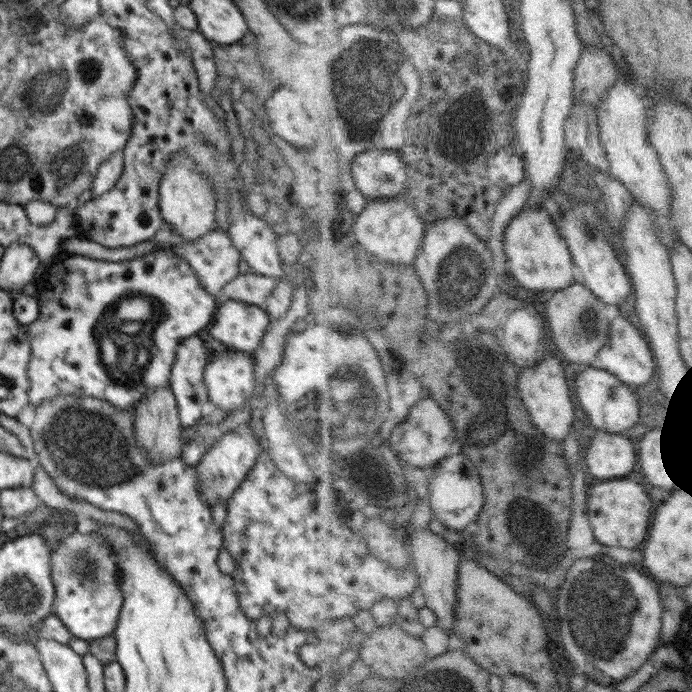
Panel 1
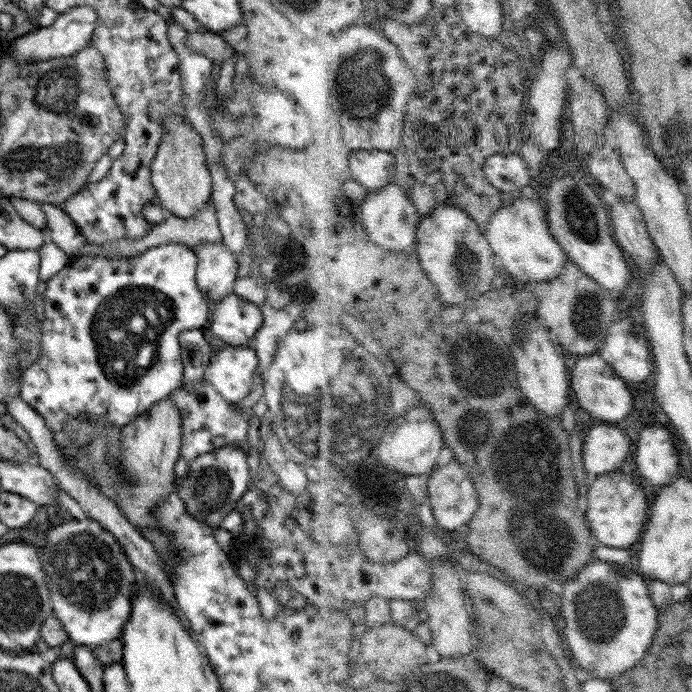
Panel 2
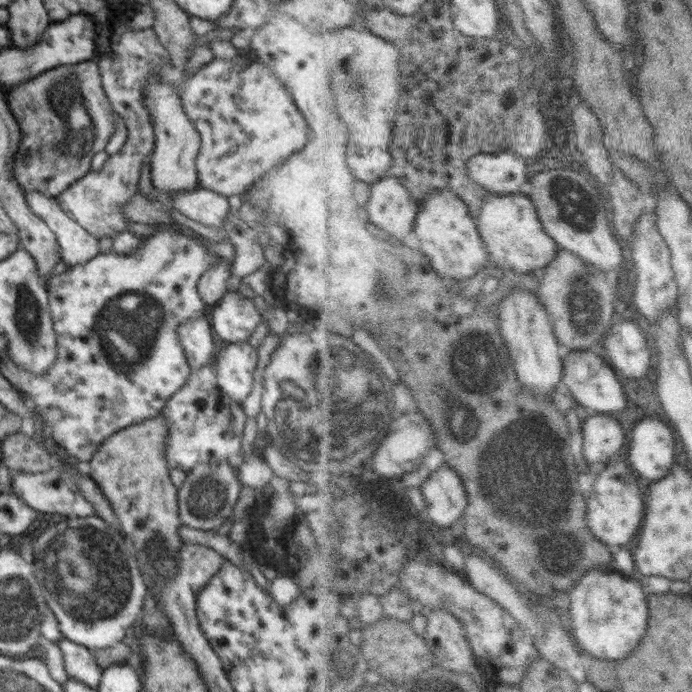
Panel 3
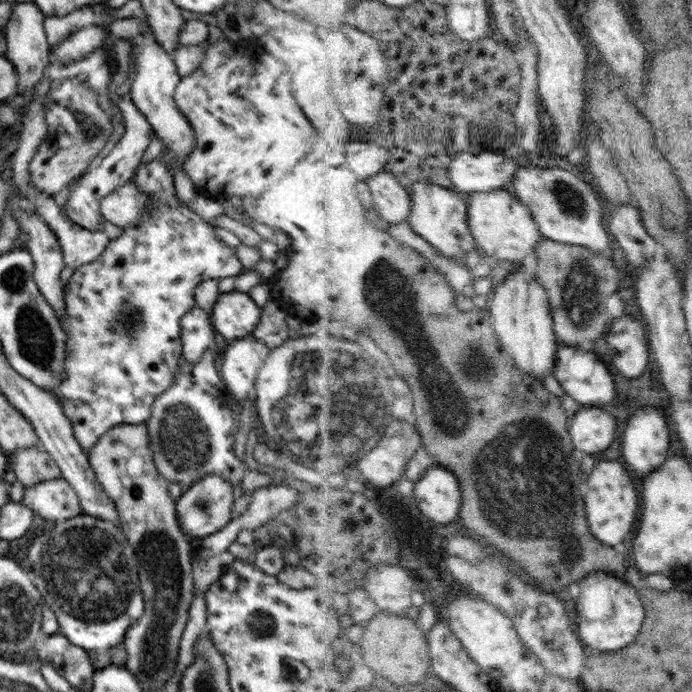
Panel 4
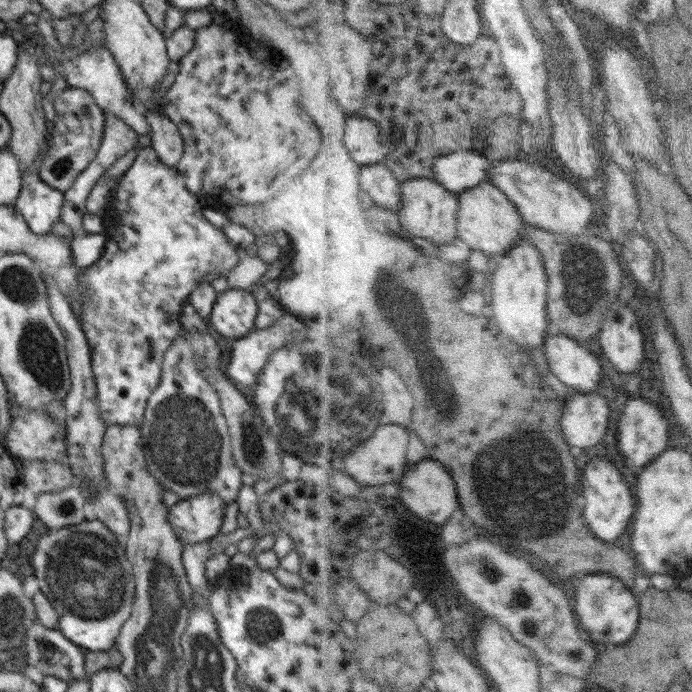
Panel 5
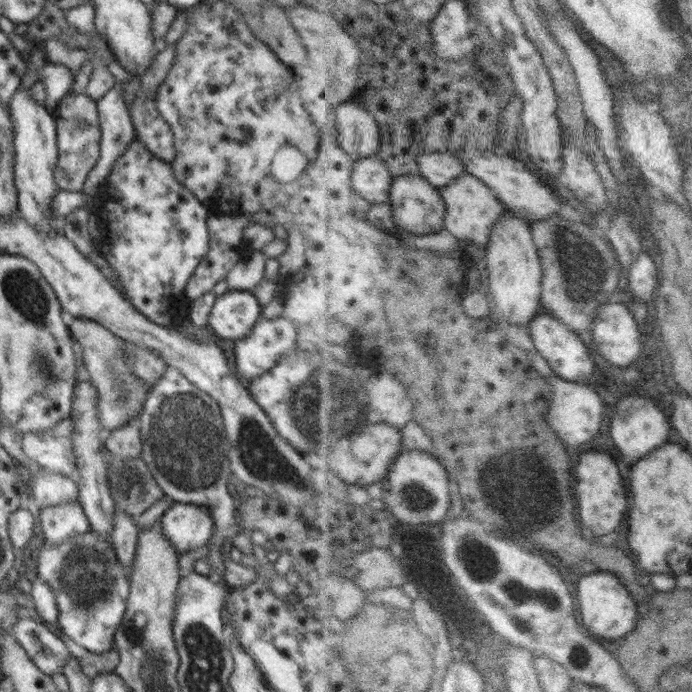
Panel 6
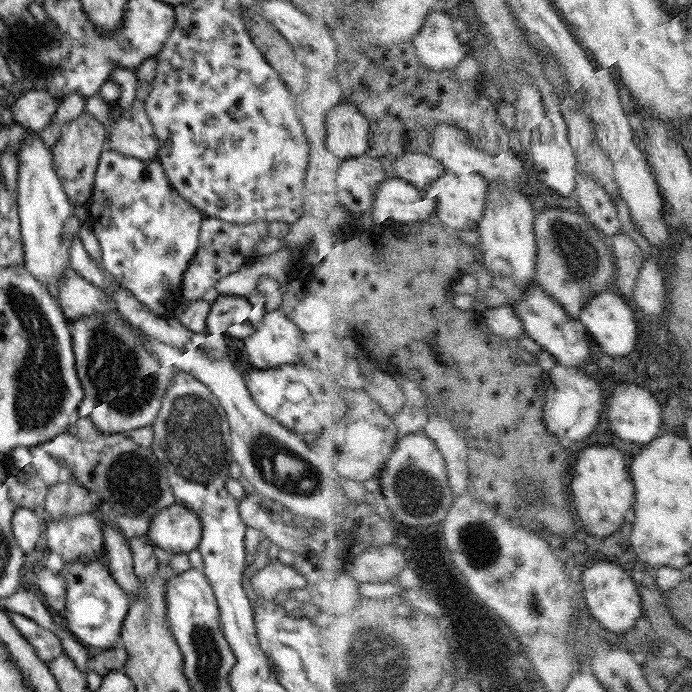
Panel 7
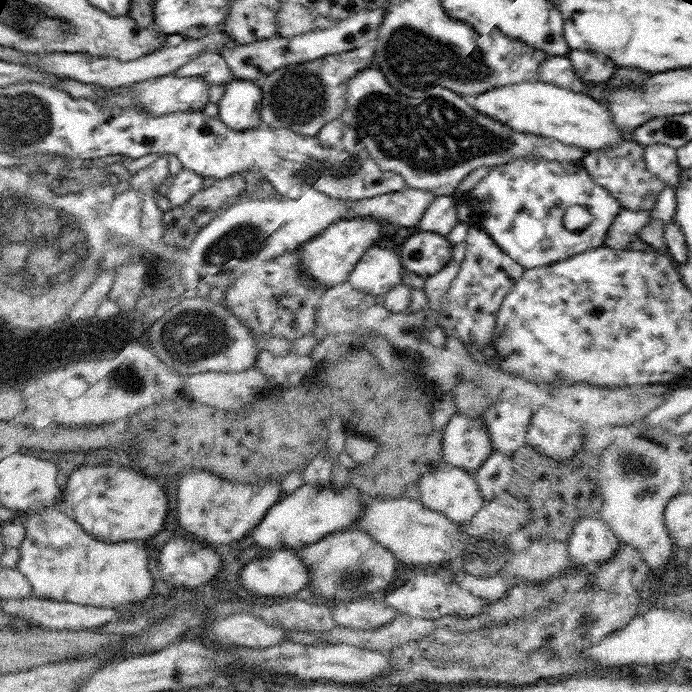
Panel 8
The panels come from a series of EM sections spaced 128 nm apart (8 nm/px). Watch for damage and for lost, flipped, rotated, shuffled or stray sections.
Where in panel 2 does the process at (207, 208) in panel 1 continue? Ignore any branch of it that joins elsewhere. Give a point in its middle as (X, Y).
(182, 183)

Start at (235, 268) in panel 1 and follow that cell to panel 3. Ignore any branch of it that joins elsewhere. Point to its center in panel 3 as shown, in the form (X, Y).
(213, 286)

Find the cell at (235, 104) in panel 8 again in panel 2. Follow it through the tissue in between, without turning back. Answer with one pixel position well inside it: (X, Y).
(215, 482)

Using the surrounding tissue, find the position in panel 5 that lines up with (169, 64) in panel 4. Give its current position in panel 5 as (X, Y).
(169, 64)

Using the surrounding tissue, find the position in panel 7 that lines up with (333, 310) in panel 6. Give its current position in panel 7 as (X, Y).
(338, 306)

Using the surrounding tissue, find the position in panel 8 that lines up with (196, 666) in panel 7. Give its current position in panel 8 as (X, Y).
(106, 79)

